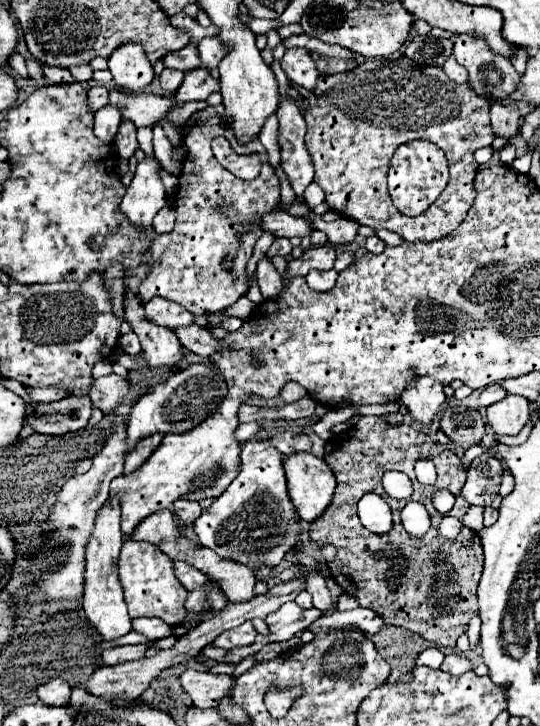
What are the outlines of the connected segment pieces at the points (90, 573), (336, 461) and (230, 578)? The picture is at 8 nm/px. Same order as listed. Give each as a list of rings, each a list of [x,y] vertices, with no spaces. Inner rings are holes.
[[[109,500],[97,512],[95,530],[87,544],[87,570],[85,570],[85,594],[83,610],[93,624],[93,628],[103,636],[103,640],[117,640],[131,630],[131,618],[127,614],[127,604],[123,600],[123,588],[117,576],[117,560],[121,550],[123,532],[119,528],[119,500]]]
[[[361,416],[353,428],[345,430],[343,440],[337,440],[337,434],[333,434],[325,444],[323,460],[337,478],[337,490],[333,494],[331,506],[309,526],[309,536],[319,546],[333,544],[337,548],[335,566],[329,562],[329,570],[335,582],[347,594],[355,596],[361,606],[381,614],[385,624],[403,626],[439,646],[455,646],[457,638],[467,630],[469,618],[477,612],[475,592],[483,572],[483,548],[479,544],[479,536],[465,526],[455,540],[445,540],[437,532],[437,524],[441,522],[443,514],[433,506],[433,492],[447,488],[459,498],[459,490],[465,484],[465,468],[449,450],[449,456],[435,456],[437,482],[433,486],[419,484],[413,476],[413,464],[417,460],[427,459],[427,456],[432,458],[432,444],[427,434],[407,424],[393,428],[383,416]],[[387,470],[401,470],[413,480],[413,500],[425,504],[431,516],[431,528],[425,536],[413,538],[403,530],[399,512],[405,506],[405,500],[387,496],[381,486],[381,476]],[[365,492],[379,494],[391,506],[393,528],[387,534],[373,534],[359,522],[355,506]],[[375,550],[387,552],[387,562],[397,560],[397,566],[387,566],[375,560],[371,556]]]
[[[165,508],[163,512],[155,512],[151,516],[147,516],[133,532],[133,540],[145,540],[145,542],[151,542],[155,546],[159,546],[167,556],[171,556],[173,560],[181,560],[181,562],[187,562],[191,564],[193,568],[197,568],[199,572],[203,572],[205,576],[209,576],[215,584],[221,586],[221,590],[227,594],[229,602],[249,602],[255,598],[255,576],[253,576],[253,570],[247,568],[245,564],[239,564],[239,562],[231,562],[231,560],[223,560],[219,554],[211,552],[211,548],[203,548],[199,546],[199,542],[187,538],[177,520],[175,520],[175,514]]]

